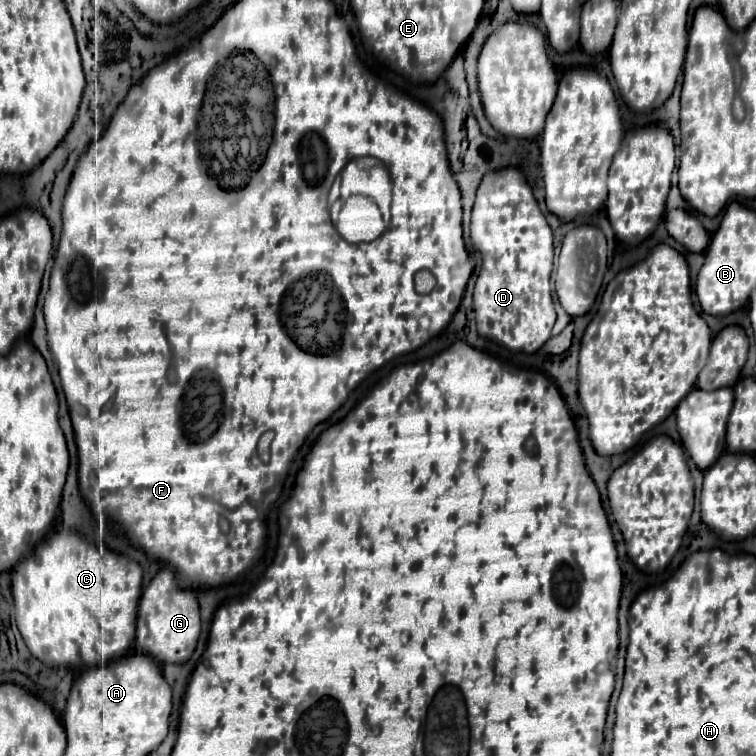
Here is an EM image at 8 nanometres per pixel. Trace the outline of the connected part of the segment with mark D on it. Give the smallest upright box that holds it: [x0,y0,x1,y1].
[470,166,556,352]

